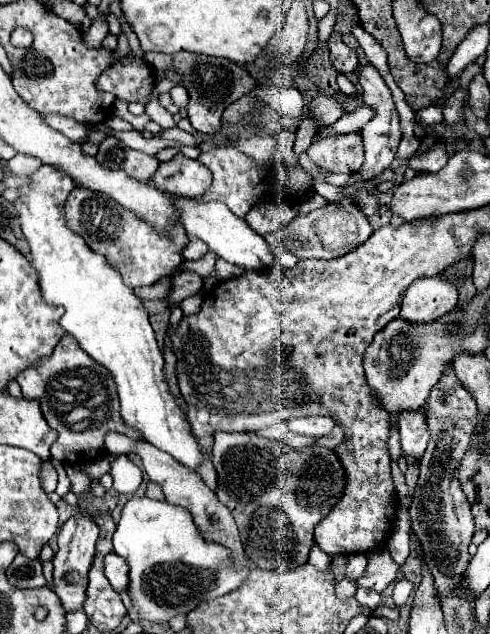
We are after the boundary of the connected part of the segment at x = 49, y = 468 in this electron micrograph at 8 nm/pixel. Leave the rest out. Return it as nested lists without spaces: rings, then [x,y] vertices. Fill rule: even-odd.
[[[43,462],[43,472],[41,472],[41,486],[47,494],[51,494],[57,486],[57,472],[51,462]]]

